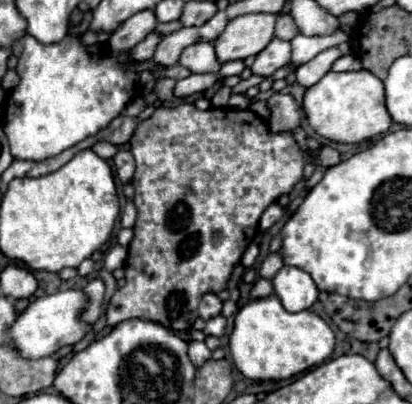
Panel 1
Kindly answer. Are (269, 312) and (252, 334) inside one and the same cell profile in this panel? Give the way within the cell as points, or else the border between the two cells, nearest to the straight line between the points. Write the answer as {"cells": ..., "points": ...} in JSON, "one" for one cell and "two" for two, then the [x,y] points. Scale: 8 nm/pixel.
{"cells":"one","points":[[253,334]]}

